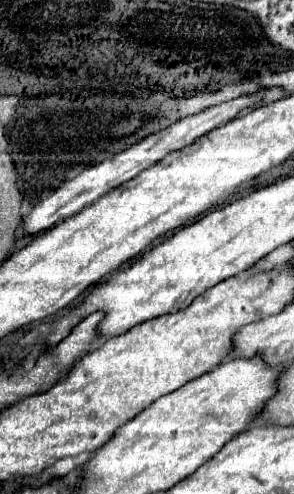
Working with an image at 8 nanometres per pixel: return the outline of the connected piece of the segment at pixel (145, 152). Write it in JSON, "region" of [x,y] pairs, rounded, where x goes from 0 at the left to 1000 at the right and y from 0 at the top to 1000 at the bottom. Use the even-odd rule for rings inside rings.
{"region":[[[816,194],[816,198],[796,198],[796,202],[782,202],[782,206],[762,206],[762,211],[741,211],[741,215],[714,215],[714,219],[701,219],[701,223],[680,227],[680,231],[633,235],[633,239],[605,243],[599,251],[585,251],[585,255],[565,259],[565,263],[544,263],[544,267],[531,267],[531,271],[497,275],[483,287],[429,300],[422,308],[408,308],[408,312],[395,312],[395,316],[381,316],[381,320],[367,320],[367,324],[354,324],[354,328],[340,328],[340,332],[320,332],[320,336],[286,340],[259,360],[224,364],[177,397],[163,397],[156,405],[143,405],[143,409],[129,409],[129,413],[116,417],[116,425],[102,429],[102,437],[82,441],[82,466],[88,466],[95,474],[122,474],[122,470],[163,466],[170,457],[211,449],[211,445],[231,441],[231,437],[252,437],[252,433],[272,429],[286,417],[299,417],[299,413],[313,413],[327,401],[354,397],[374,381],[408,377],[415,368],[429,368],[429,364],[456,360],[463,352],[476,352],[483,344],[510,340],[524,328],[551,324],[571,308],[612,304],[612,300],[639,296],[660,279],[714,267],[721,259],[735,259],[735,255],[748,255],[748,251],[762,251],[762,247],[776,247],[776,243],[789,243],[789,239],[803,239],[823,223],[837,223],[844,215],[857,215],[864,202],[871,202],[864,194]]]}

